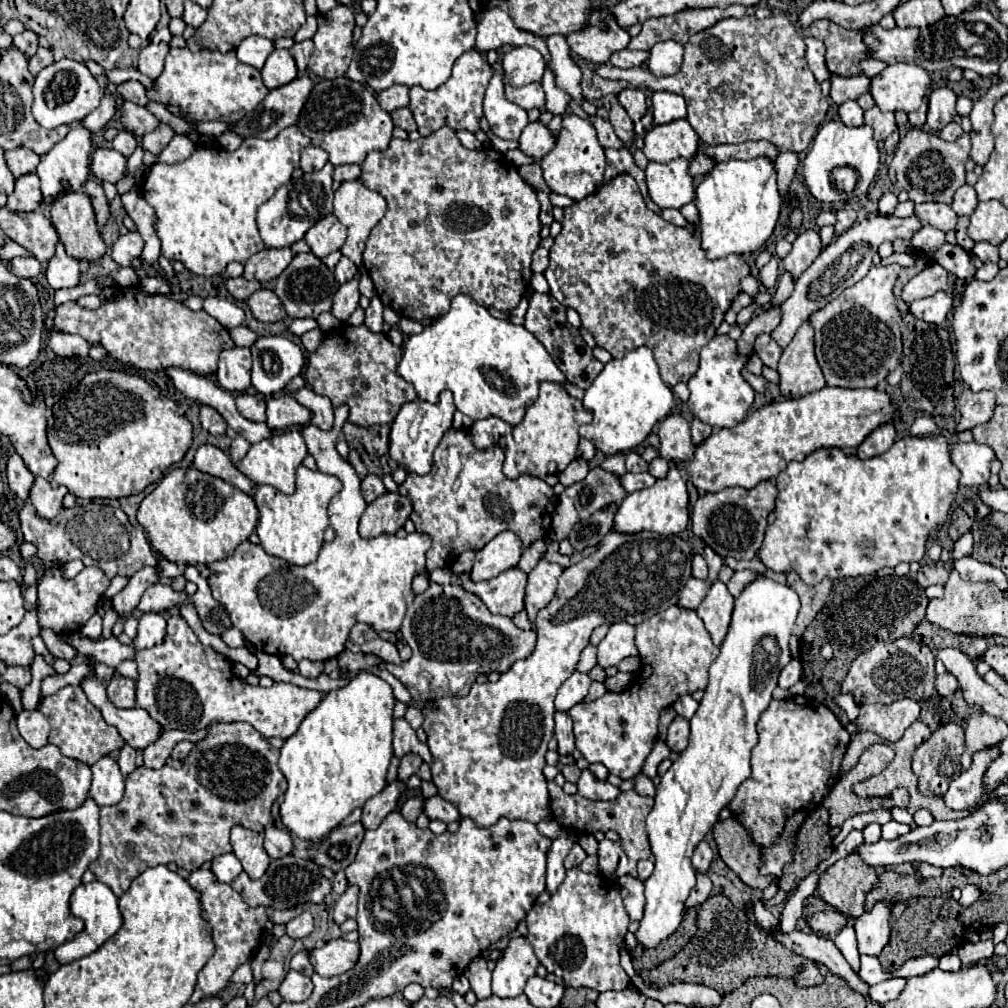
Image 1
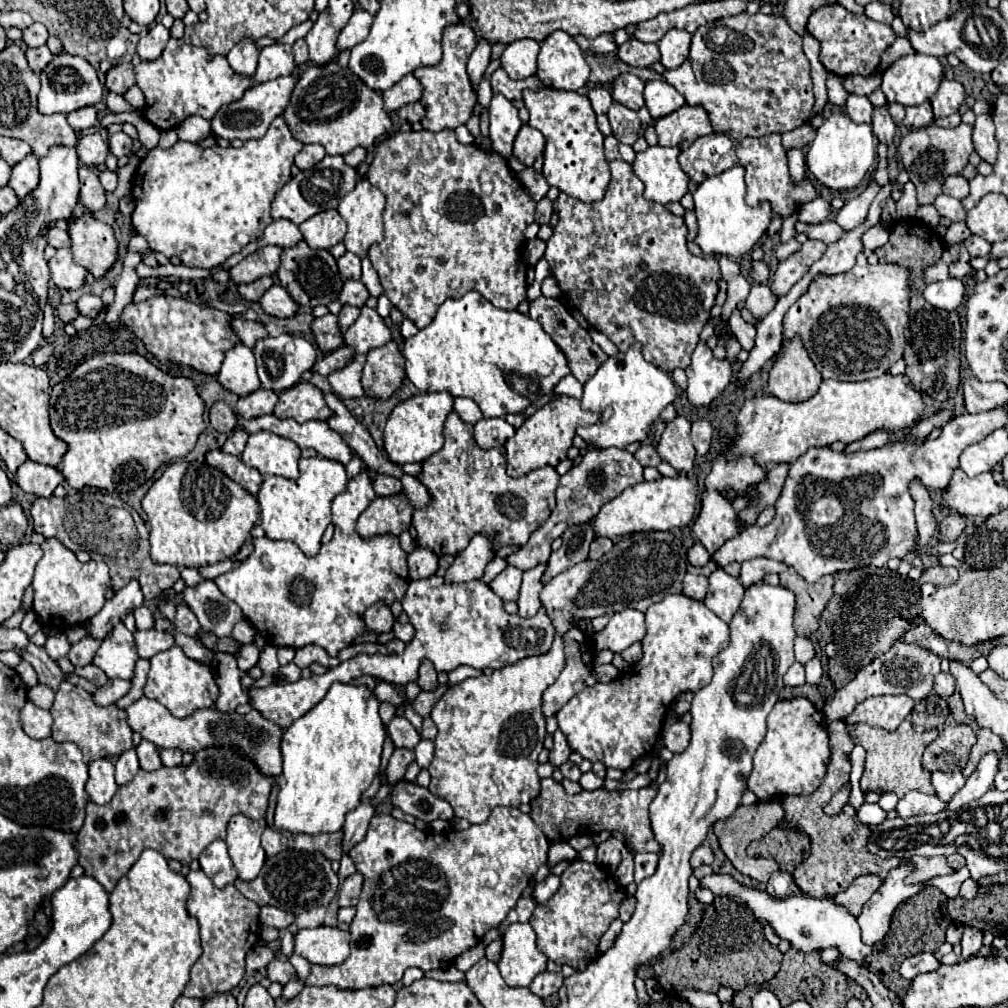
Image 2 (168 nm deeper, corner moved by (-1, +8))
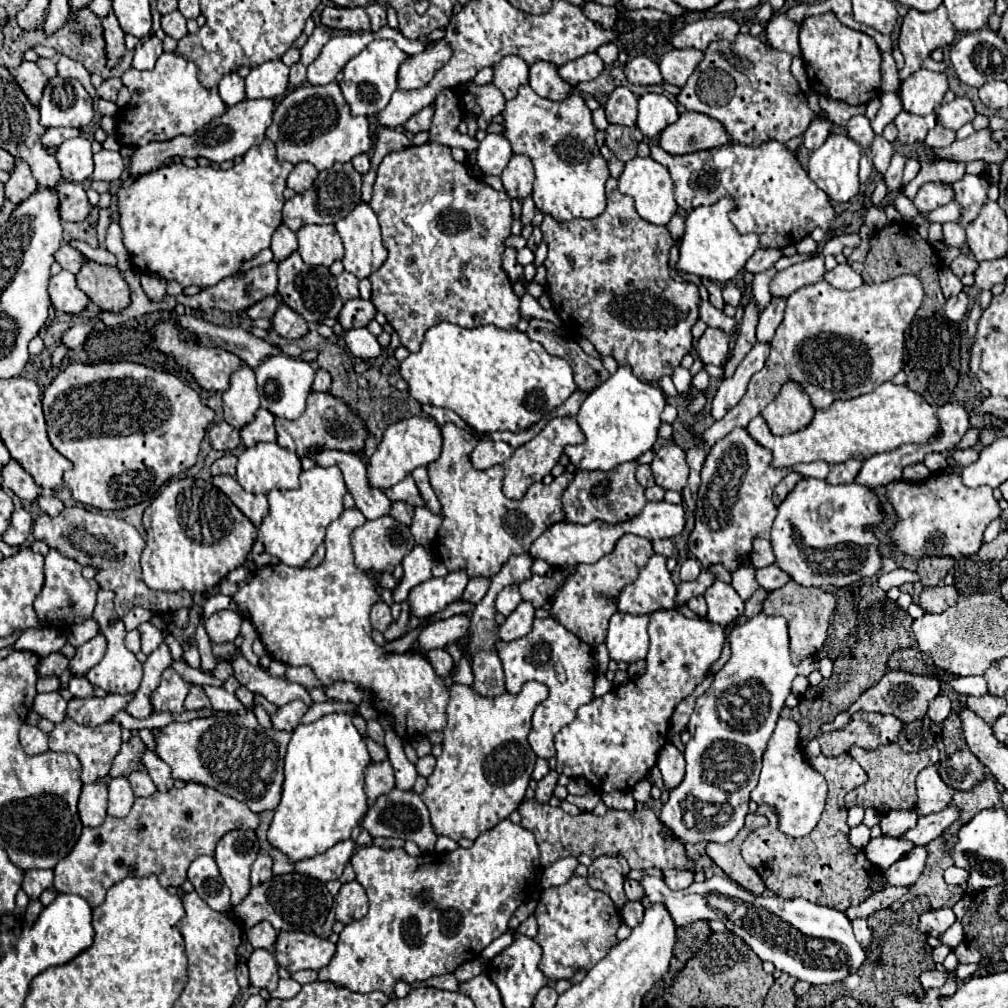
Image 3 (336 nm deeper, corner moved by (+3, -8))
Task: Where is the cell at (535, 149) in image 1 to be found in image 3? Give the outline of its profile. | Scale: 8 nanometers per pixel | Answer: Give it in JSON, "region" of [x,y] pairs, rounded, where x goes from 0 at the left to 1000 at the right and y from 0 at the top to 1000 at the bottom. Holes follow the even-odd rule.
{"region":[[[509,153],[497,173],[497,179],[505,196],[521,196],[523,192],[527,192],[527,185],[531,179],[527,157],[521,153]]]}

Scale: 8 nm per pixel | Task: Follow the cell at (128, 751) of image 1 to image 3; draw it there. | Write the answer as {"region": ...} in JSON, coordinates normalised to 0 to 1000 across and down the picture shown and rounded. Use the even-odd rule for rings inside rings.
{"region":[[[116,770],[108,776],[108,802],[106,802],[106,808],[108,810],[126,810],[130,800],[132,800],[132,784],[130,784],[130,778],[124,770]]]}

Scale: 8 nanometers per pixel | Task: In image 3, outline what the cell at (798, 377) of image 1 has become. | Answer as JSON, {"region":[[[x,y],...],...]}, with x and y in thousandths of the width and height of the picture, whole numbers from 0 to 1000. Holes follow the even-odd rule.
{"region":[[[779,379],[767,399],[755,409],[767,431],[785,431],[803,421],[809,405],[793,379]]]}

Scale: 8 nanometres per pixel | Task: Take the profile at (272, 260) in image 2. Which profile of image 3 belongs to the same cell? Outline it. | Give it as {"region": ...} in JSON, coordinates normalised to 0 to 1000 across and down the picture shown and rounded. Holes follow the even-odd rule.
{"region":[[[265,260],[261,264],[249,266],[243,272],[235,270],[231,274],[219,278],[217,282],[199,288],[195,294],[184,294],[184,292],[180,292],[176,296],[176,300],[180,300],[182,304],[188,304],[188,306],[193,306],[193,308],[217,306],[217,308],[225,308],[225,310],[235,310],[235,308],[245,308],[247,304],[251,304],[253,300],[257,300],[257,298],[261,298],[265,294],[271,294],[273,288],[275,288],[275,260]]]}

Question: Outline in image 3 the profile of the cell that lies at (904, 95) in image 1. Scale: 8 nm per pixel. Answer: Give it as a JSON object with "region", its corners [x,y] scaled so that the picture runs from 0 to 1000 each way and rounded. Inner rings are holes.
{"region":[[[910,69],[894,81],[892,99],[898,111],[920,115],[934,103],[939,87],[941,83],[938,73],[924,69]]]}

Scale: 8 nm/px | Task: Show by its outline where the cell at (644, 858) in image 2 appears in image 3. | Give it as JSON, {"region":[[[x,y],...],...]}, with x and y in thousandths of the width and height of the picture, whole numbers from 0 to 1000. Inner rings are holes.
{"region":[[[640,869],[634,873],[640,889],[646,895],[658,895],[672,919],[689,913],[715,913],[725,925],[735,929],[745,942],[755,950],[769,956],[771,962],[785,966],[803,976],[826,976],[850,964],[858,954],[858,944],[850,937],[844,915],[828,901],[813,899],[797,891],[777,893],[775,889],[757,891],[747,889],[723,871],[707,869],[695,877],[688,875],[680,883],[666,883],[656,871]]]}

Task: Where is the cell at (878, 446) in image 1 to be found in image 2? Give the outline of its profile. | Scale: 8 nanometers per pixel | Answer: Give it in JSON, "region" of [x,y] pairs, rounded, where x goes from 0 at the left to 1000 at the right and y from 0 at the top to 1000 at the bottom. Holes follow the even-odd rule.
{"region":[[[870,427],[870,429],[862,431],[862,433],[858,433],[858,435],[850,437],[850,438],[840,440],[838,450],[846,450],[846,448],[852,448],[852,446],[866,446],[866,444],[874,444],[874,442],[878,442],[880,438],[882,438],[882,431],[880,431],[878,427]]]}

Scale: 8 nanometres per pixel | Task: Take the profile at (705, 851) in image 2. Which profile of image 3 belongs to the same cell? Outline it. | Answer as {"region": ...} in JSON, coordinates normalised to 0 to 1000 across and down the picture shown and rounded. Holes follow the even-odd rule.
{"region":[[[658,863],[660,867],[660,877],[666,883],[678,883],[688,877],[688,865],[686,863]]]}

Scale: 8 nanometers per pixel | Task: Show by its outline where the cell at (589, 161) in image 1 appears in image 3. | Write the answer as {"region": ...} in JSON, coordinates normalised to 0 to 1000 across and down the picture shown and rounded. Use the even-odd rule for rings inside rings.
{"region":[[[525,83],[515,87],[509,99],[501,105],[501,137],[507,141],[509,151],[519,151],[531,165],[529,198],[533,208],[547,212],[555,220],[568,216],[592,216],[600,200],[600,181],[604,167],[590,143],[590,125],[586,121],[586,109],[580,105],[574,93],[564,95],[559,101],[547,101],[529,91]]]}

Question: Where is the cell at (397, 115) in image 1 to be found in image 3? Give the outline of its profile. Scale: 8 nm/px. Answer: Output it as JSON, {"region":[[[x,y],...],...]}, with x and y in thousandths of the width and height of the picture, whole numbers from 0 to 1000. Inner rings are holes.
{"region":[[[424,105],[424,107],[420,107],[418,111],[410,113],[410,115],[402,121],[400,127],[402,127],[406,133],[422,131],[422,129],[426,127],[426,123],[428,123],[428,115],[430,115],[430,105]]]}

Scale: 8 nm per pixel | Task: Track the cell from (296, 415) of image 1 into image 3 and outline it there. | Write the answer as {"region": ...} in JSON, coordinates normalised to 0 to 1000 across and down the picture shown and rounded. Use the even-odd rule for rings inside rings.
{"region":[[[309,389],[305,395],[305,405],[295,417],[283,417],[283,415],[273,415],[273,425],[275,425],[275,440],[293,448],[295,452],[305,452],[309,444],[332,444],[332,446],[342,446],[342,448],[352,448],[358,446],[364,435],[364,425],[362,419],[350,411],[338,397],[330,395],[328,391],[320,389]]]}

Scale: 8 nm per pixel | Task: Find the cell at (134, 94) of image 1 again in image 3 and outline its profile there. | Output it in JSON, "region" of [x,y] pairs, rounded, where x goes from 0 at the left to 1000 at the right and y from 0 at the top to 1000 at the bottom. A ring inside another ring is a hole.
{"region":[[[108,77],[108,79],[104,79],[104,81],[96,87],[96,95],[102,97],[102,99],[114,101],[114,99],[116,99],[116,91],[118,91],[120,85],[122,85],[122,83],[120,83],[120,77]]]}

